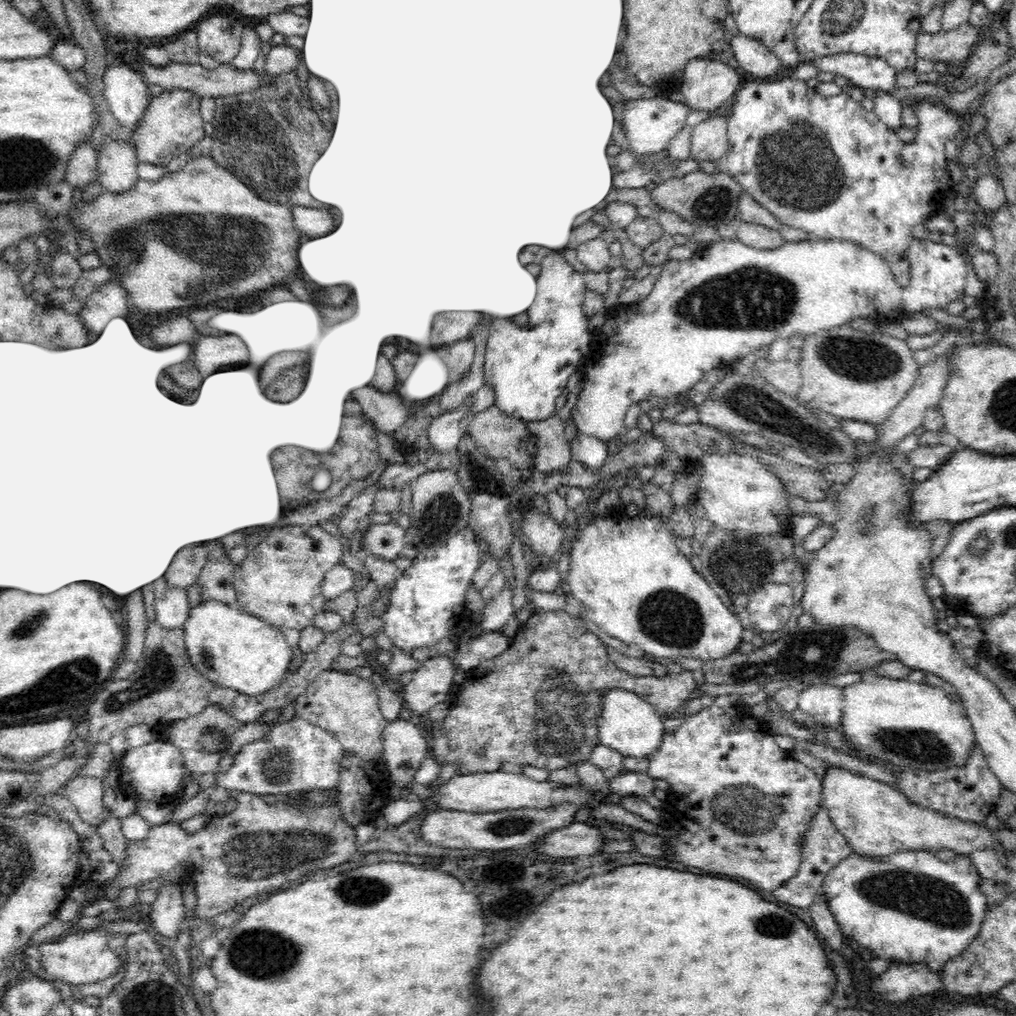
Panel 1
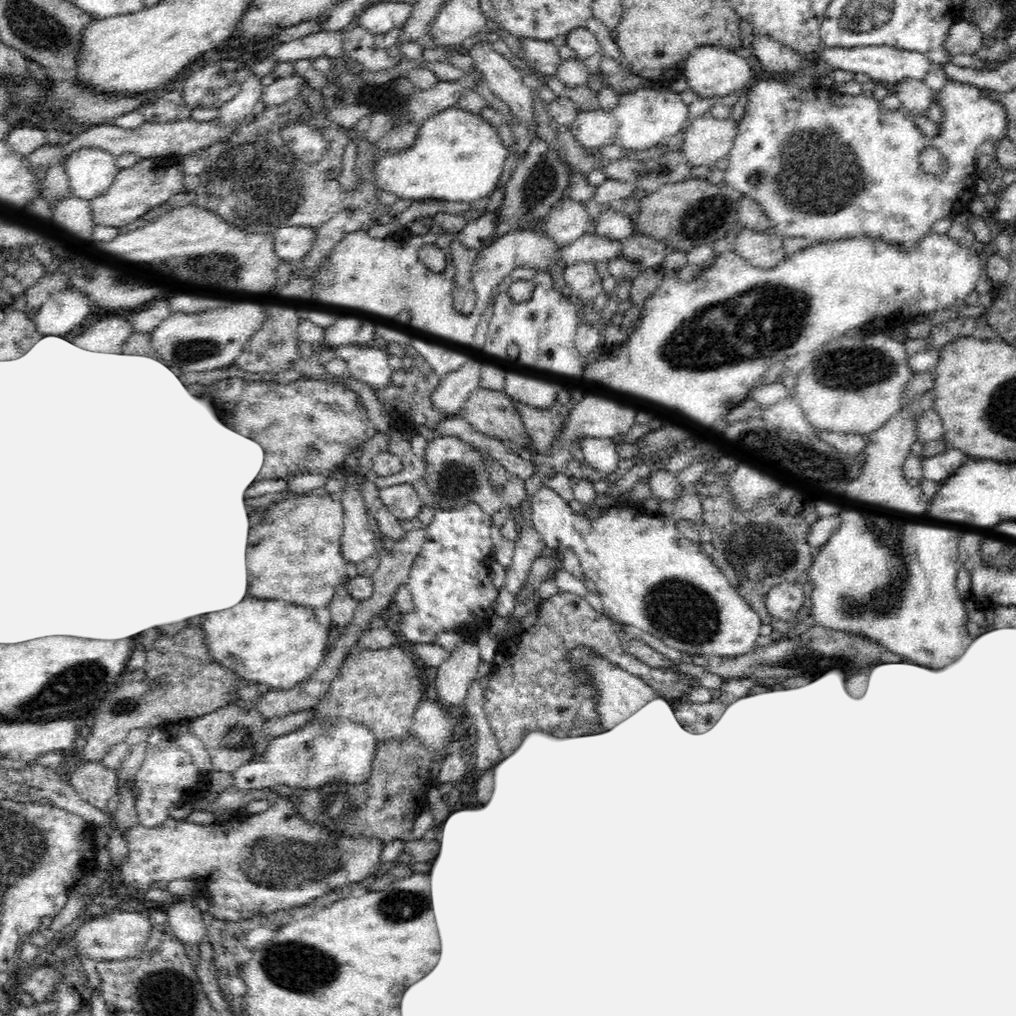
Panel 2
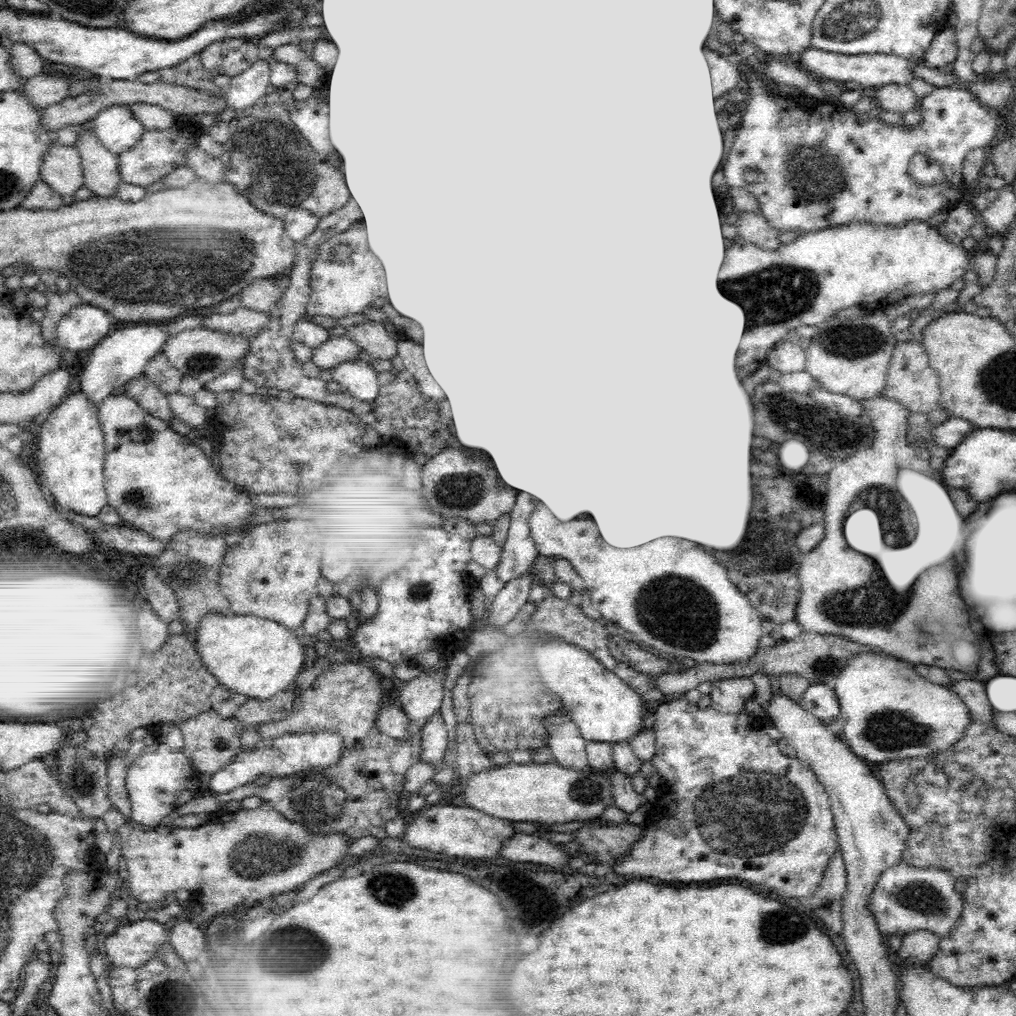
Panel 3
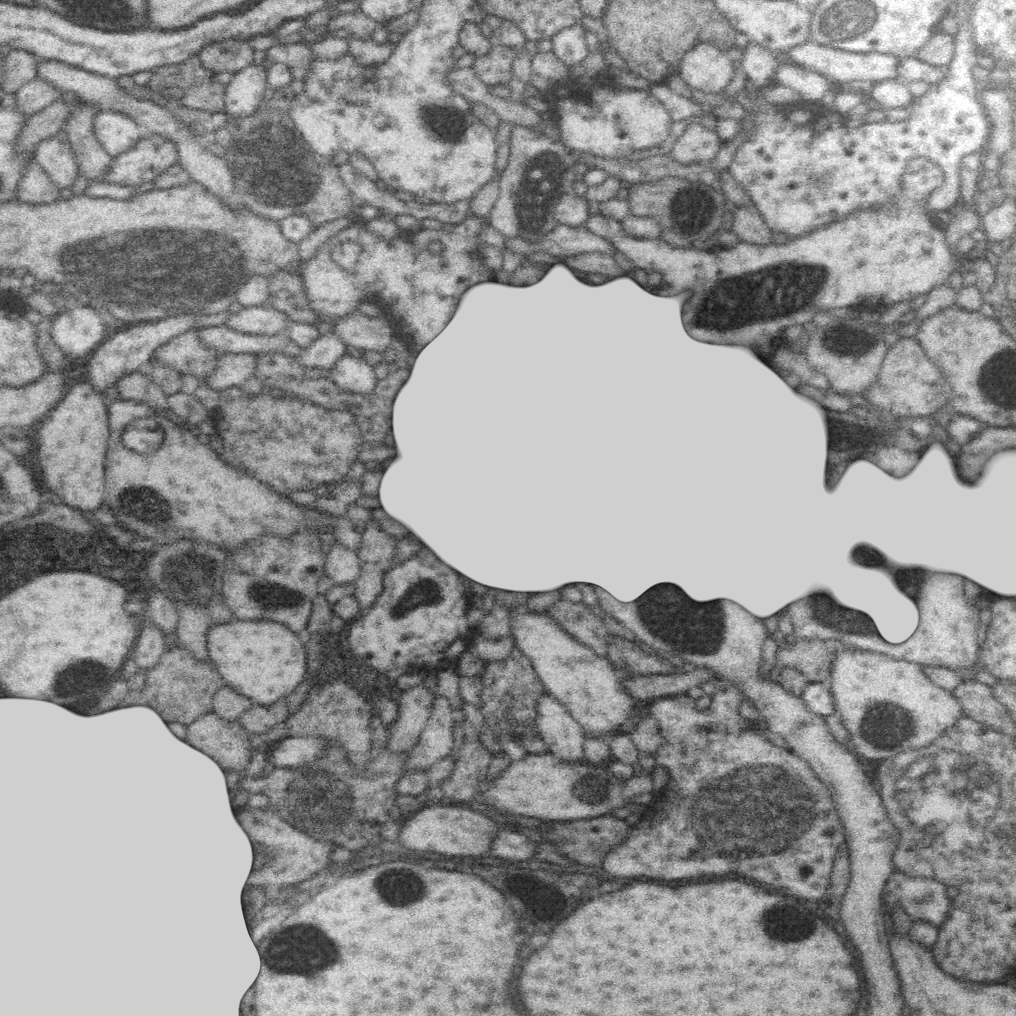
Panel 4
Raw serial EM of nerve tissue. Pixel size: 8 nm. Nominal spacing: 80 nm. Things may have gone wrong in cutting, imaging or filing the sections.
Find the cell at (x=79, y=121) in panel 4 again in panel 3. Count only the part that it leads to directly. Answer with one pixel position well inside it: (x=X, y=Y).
(x=101, y=171)

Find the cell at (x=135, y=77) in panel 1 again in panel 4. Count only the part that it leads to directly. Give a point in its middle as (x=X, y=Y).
(x=117, y=133)

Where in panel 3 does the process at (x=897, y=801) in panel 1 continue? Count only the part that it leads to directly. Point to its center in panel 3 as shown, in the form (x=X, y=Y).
(x=872, y=836)

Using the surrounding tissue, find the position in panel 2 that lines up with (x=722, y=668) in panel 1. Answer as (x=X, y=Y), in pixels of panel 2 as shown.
(x=731, y=660)

